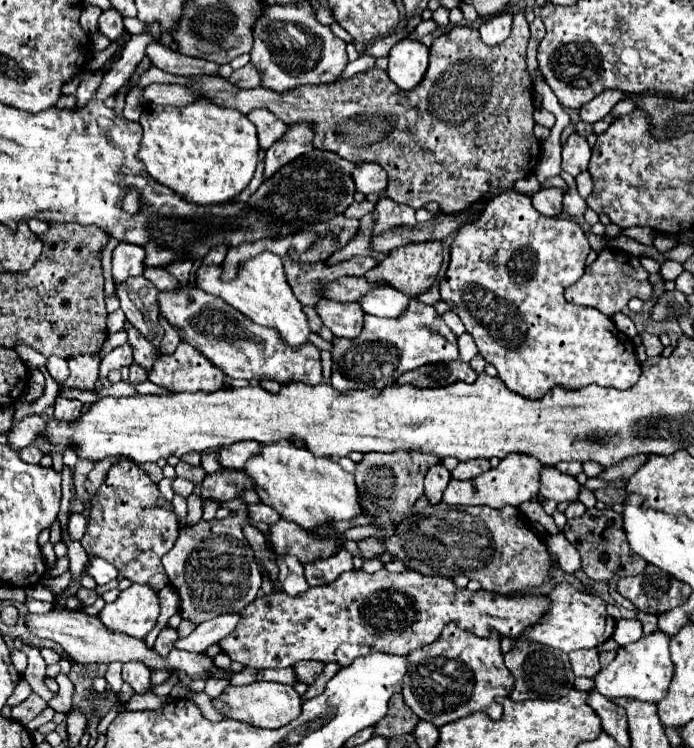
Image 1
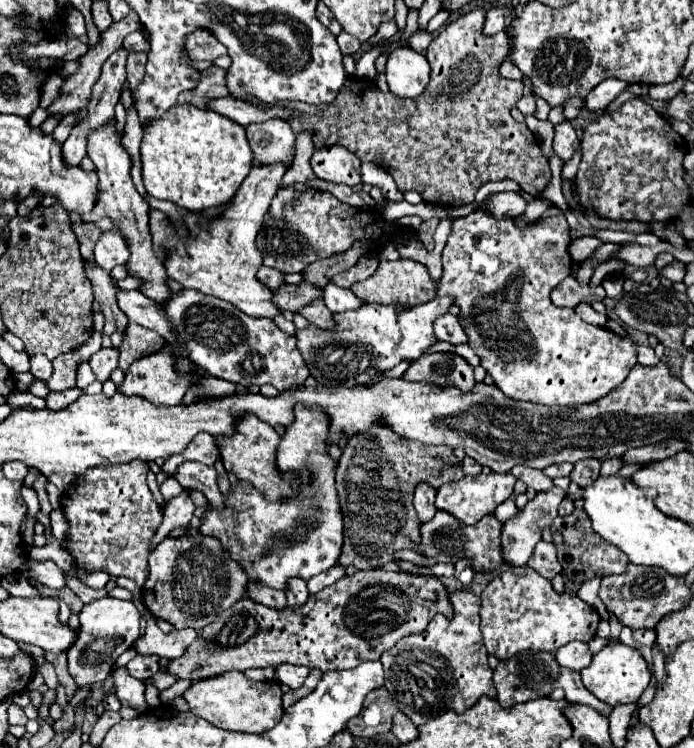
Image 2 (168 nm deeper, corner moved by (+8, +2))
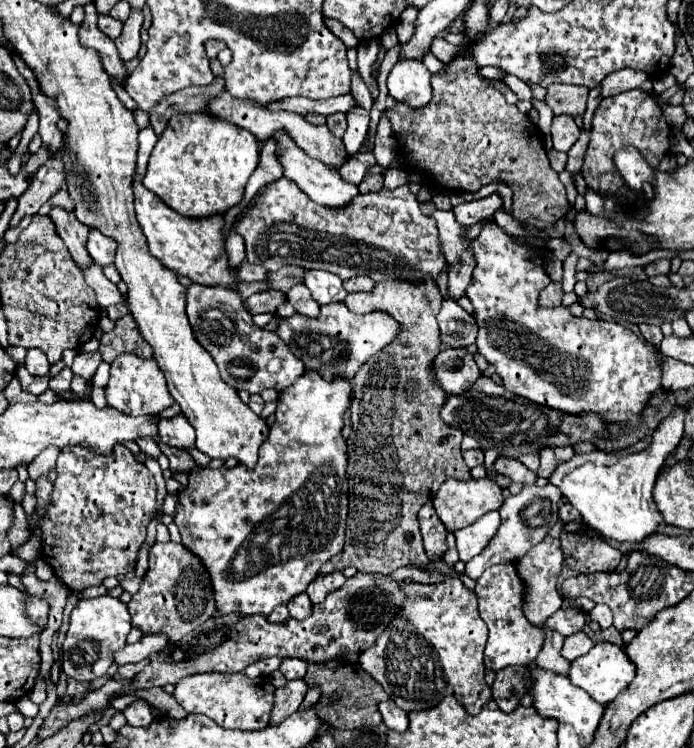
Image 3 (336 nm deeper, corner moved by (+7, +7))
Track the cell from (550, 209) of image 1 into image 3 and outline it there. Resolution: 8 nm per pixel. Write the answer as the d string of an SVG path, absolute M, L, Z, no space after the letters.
M491 194L487 198L481 200L473 200L469 204L461 204L455 206L453 212L457 216L457 222L463 226L473 226L479 224L483 220L487 220L489 216L493 216L495 212L499 212L503 208L503 200L499 194Z

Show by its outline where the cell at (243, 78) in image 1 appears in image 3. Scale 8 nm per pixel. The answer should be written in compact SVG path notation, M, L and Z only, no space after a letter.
M217 76L209 86L189 86L183 88L167 98L161 100L161 104L149 114L151 126L155 128L157 136L163 132L167 120L173 114L179 112L209 112L209 96L217 96L217 92L223 92L223 78Z

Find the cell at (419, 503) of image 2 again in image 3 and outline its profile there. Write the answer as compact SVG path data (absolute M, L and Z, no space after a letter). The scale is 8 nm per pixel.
M425 502L423 508L419 510L419 526L421 526L421 534L423 534L423 544L425 544L425 552L431 560L441 560L445 554L445 536L447 530L441 524L435 508L431 502Z

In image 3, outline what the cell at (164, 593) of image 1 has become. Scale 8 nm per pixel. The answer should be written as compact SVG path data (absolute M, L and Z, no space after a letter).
M147 700L131 702L123 712L125 712L127 724L131 724L131 726L147 726L155 716L155 712Z

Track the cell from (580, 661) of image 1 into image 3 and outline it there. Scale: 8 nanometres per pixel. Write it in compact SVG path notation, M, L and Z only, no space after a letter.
M577 632L577 634L569 636L569 638L565 638L565 644L563 644L561 654L563 654L569 662L573 662L575 658L585 656L593 646L595 646L593 640L591 640L585 632Z

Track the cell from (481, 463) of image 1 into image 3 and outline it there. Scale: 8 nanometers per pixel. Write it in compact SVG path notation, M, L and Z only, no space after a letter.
M477 448L477 450L467 450L463 452L463 460L469 468L475 468L475 466L481 466L483 464L483 452Z

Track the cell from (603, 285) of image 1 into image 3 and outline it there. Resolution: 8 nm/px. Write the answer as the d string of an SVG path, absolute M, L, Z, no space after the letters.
M551 282L539 296L541 306L559 306L563 300L563 288L561 282Z

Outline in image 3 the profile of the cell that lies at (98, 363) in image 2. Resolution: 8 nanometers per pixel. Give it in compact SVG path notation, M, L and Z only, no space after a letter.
M83 352L83 354L75 356L75 362L73 362L71 370L73 370L73 374L77 374L81 378L91 380L101 362L103 362L101 360L101 352Z

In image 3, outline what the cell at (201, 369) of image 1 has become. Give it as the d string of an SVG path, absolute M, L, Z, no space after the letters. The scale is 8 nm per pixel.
M121 354L111 364L111 378L107 384L107 404L131 414L131 416L143 416L143 414L159 414L165 408L169 408L175 400L165 384L165 378L153 358L145 360L133 354Z

